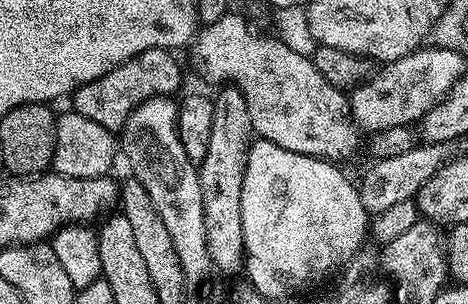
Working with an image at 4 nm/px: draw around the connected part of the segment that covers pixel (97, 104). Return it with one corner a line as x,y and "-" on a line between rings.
158,47
145,49
145,53
137,53
129,61
117,65
105,77
97,77
97,81
89,81
81,85
70,96
70,106
81,117
89,117
89,121
97,121
97,125
105,125
112,133
122,132
125,121
141,105
150,99
171,97
183,83
183,71
174,59
170,50

